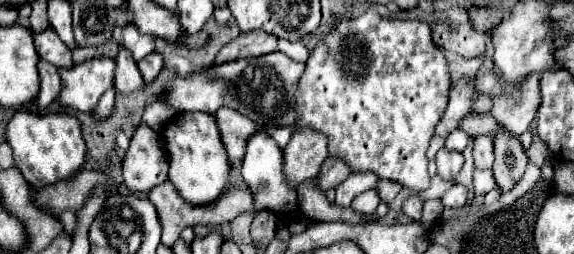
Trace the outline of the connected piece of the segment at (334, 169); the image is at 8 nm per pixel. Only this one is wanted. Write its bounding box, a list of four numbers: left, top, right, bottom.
[318,158,354,190]

